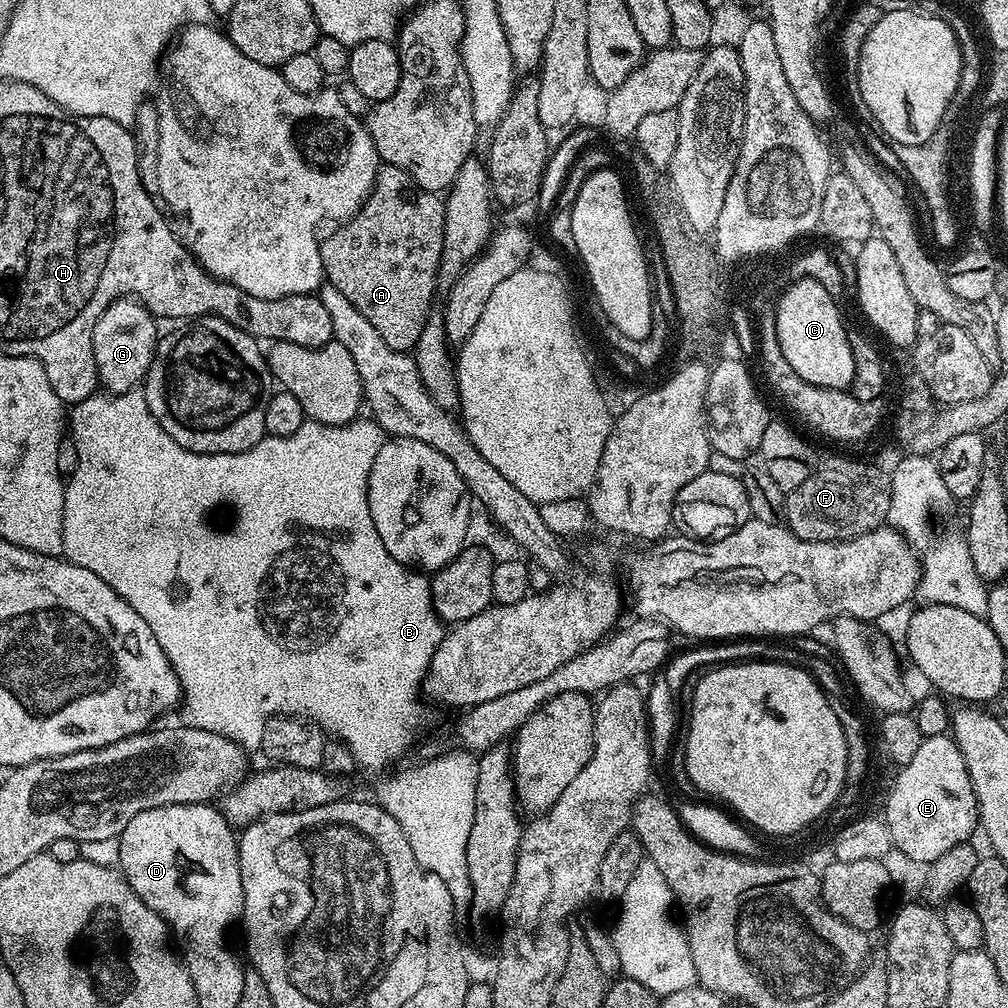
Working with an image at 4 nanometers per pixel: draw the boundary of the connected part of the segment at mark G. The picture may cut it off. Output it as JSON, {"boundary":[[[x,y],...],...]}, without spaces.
{"boundary":[[[135,298],[113,300],[110,306],[106,306],[98,322],[94,322],[92,349],[96,375],[99,387],[105,393],[117,396],[143,385],[144,377],[147,376],[156,353],[158,343],[156,324],[158,324],[157,317]]]}

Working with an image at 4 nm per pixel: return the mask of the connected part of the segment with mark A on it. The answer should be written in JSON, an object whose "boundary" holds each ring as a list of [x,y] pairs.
{"boundary":[[[381,163],[380,169],[376,172],[376,184],[372,187],[372,193],[364,201],[364,205],[356,211],[356,215],[352,219],[343,221],[337,228],[340,228],[337,232],[332,232],[328,237],[323,237],[320,240],[320,257],[322,258],[327,283],[332,284],[338,290],[342,290],[342,294],[346,294],[346,298],[350,302],[354,302],[354,306],[358,306],[358,311],[372,323],[374,330],[378,330],[378,334],[382,334],[386,346],[390,346],[399,352],[411,353],[416,347],[429,316],[433,315],[434,312],[432,295],[438,292],[440,259],[442,258],[442,246],[444,245],[444,200],[437,193],[427,192],[419,188],[410,178],[410,174],[398,170],[398,166]]]}

